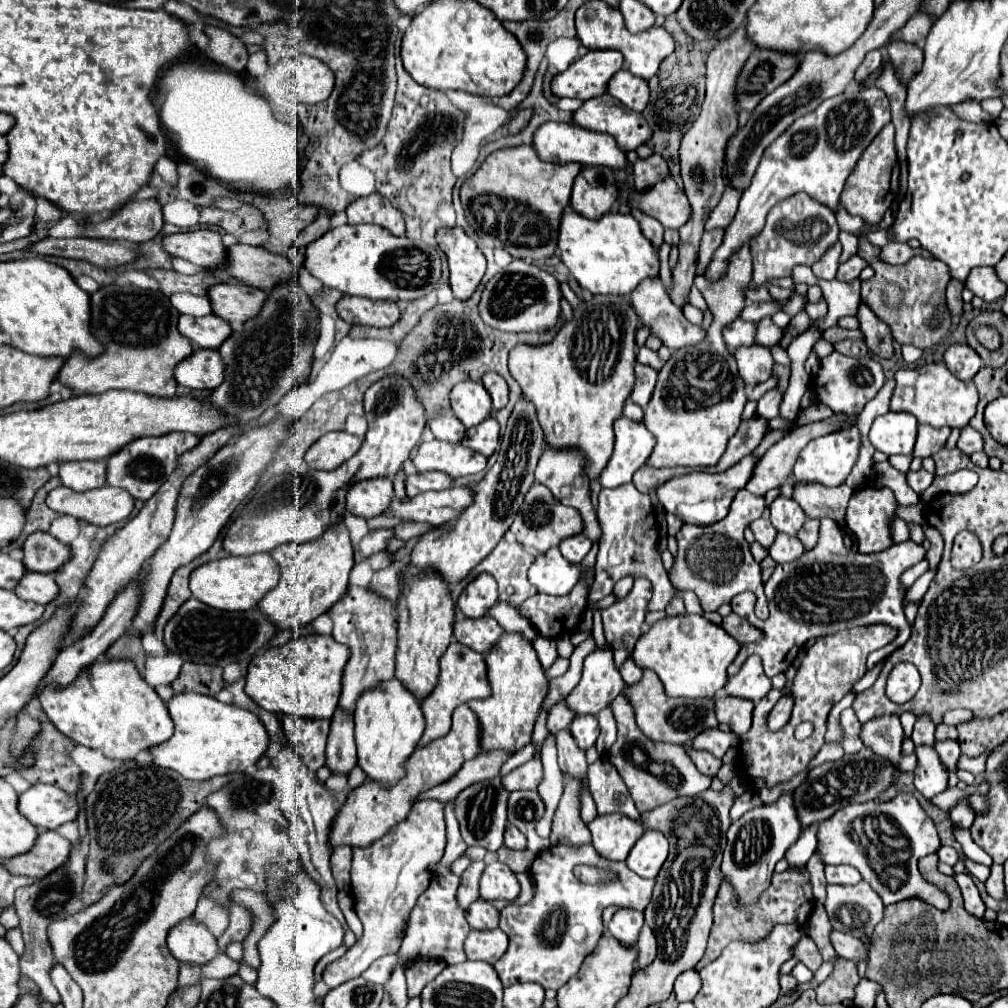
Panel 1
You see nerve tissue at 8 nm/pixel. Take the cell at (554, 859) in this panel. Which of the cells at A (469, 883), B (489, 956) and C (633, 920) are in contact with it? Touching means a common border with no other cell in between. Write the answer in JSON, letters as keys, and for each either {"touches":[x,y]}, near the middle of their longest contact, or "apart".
{"A":"apart","B":{"touches":[507,943]},"C":{"touches":[630,907]}}

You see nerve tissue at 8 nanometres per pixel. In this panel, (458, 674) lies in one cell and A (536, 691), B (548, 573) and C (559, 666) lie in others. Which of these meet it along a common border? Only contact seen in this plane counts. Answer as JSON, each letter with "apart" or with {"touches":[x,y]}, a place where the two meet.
{"A":{"touches":[487,682]},"B":"apart","C":"apart"}

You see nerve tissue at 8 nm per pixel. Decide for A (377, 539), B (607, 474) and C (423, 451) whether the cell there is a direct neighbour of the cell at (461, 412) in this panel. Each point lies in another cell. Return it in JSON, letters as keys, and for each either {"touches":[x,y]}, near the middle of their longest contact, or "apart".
{"A":"apart","B":"apart","C":"apart"}

